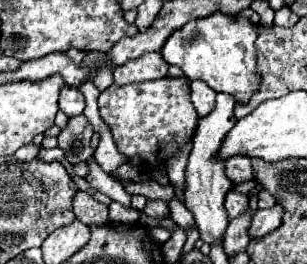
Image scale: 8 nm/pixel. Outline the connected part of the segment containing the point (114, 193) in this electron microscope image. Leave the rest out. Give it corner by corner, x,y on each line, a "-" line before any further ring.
90,158
90,162
86,162
86,164
88,164
86,182
88,182
90,188
106,194
108,198
112,198
112,200
116,200
116,202
120,202
124,206
130,206
130,194
122,188
122,184
116,178
106,174
94,158

